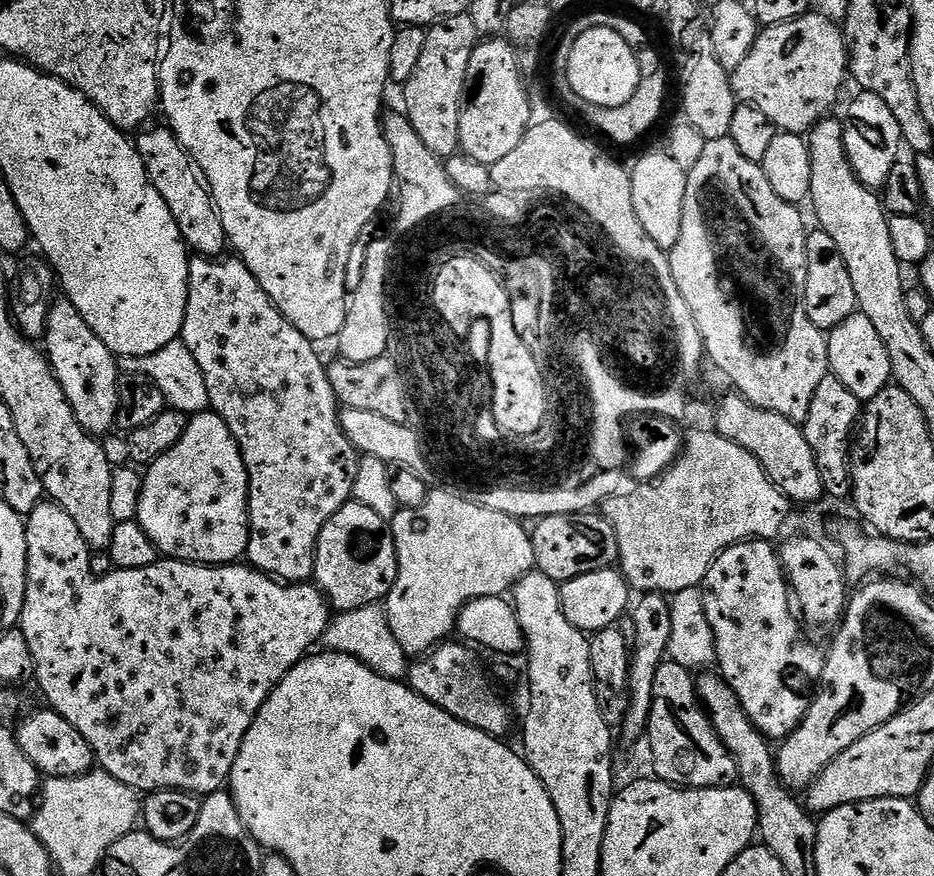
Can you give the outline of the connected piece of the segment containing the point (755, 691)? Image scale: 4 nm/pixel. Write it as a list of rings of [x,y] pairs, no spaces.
[[[749,538],[724,549],[710,566],[702,591],[716,639],[721,675],[740,699],[752,723],[769,741],[780,742],[808,713],[808,687],[819,681],[826,656],[823,651],[811,652],[800,641],[801,625],[790,603],[784,566],[777,549],[768,542],[764,538]]]

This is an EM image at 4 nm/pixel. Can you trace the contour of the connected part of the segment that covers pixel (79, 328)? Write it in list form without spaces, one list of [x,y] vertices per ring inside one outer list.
[[[66,298],[58,300],[48,309],[42,337],[48,363],[74,410],[74,418],[89,434],[104,438],[118,424],[122,388],[119,383],[116,385],[116,379],[122,376],[122,372],[117,357],[98,338],[98,334],[86,326],[75,306]]]

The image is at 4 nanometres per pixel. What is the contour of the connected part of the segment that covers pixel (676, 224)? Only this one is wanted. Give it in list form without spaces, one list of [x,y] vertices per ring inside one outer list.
[[[667,151],[652,152],[644,156],[636,165],[631,165],[632,197],[634,210],[638,214],[638,222],[642,222],[642,230],[658,242],[658,246],[670,250],[678,243],[682,230],[682,202],[686,198],[686,170],[680,162]]]

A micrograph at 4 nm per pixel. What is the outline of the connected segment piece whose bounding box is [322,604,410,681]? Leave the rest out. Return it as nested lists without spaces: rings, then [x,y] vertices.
[[[380,604],[339,613],[324,632],[322,644],[329,652],[340,652],[343,656],[352,656],[355,660],[361,660],[367,668],[372,668],[379,676],[399,681],[407,677],[410,657],[404,653],[398,638],[394,636],[394,630],[388,621],[387,607]]]

